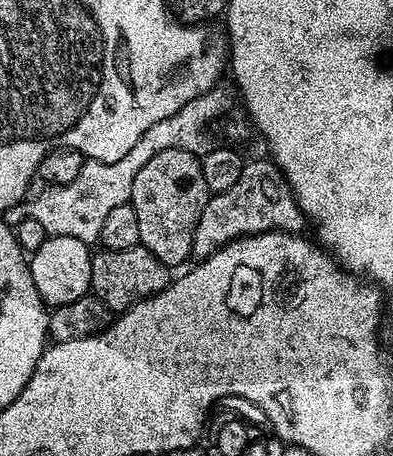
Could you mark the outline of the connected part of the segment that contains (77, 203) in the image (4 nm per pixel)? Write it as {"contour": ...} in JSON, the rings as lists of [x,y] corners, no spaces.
{"contour":[[[218,84],[213,90],[207,90],[202,96],[190,100],[190,104],[178,108],[174,116],[166,116],[166,120],[158,120],[158,124],[154,124],[150,132],[146,132],[146,136],[142,136],[142,140],[138,140],[138,144],[134,144],[134,148],[130,148],[126,156],[122,156],[122,160],[85,161],[82,172],[78,172],[78,177],[70,180],[70,184],[44,188],[44,191],[32,202],[31,218],[42,224],[47,235],[74,236],[74,240],[82,240],[89,244],[99,243],[106,216],[117,206],[130,202],[134,176],[138,176],[138,171],[153,156],[158,156],[158,152],[166,152],[166,148],[199,151],[198,148],[204,142],[204,133],[207,132],[208,125],[218,121],[231,108],[232,98],[234,102],[233,91],[229,90],[224,87],[224,84]]]}

